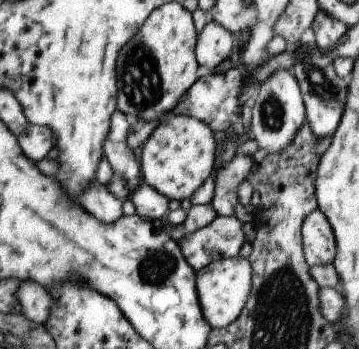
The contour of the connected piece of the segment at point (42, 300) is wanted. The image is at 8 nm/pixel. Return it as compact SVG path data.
M22 281L16 290L16 298L28 320L42 326L46 324L52 308L52 296L47 290L34 281Z

